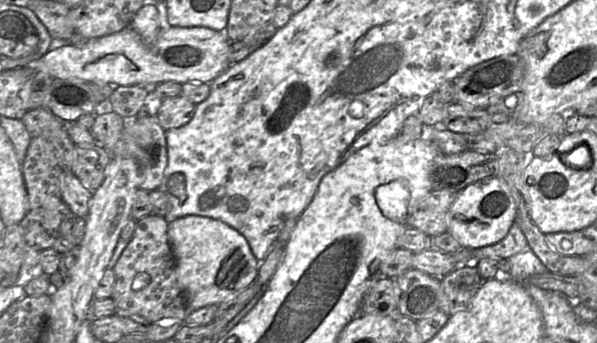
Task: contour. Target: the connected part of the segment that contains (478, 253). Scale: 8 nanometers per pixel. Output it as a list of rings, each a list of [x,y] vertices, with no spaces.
[[[514,221],[507,235],[501,241],[471,251],[474,261],[479,261],[486,257],[497,260],[508,259],[525,250],[529,250],[526,237],[519,225]]]

